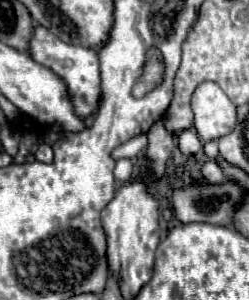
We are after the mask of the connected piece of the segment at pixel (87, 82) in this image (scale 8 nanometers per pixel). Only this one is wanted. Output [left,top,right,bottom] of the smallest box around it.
[31,38,101,118]

